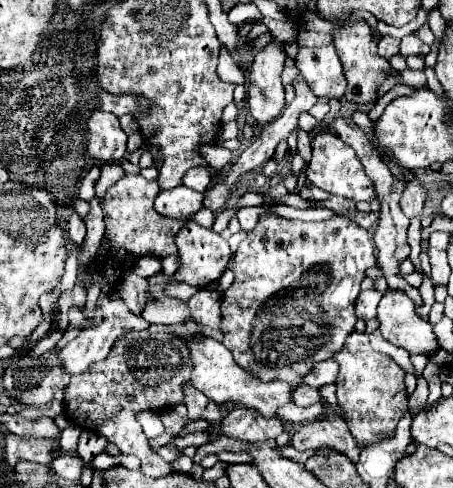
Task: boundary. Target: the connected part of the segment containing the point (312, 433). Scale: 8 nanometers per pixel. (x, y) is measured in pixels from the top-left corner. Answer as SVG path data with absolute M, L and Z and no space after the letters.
M325 415L311 423L303 423L291 437L291 445L297 451L317 449L317 447L333 447L343 451L347 457L359 457L357 439L353 439L345 419L341 415Z

